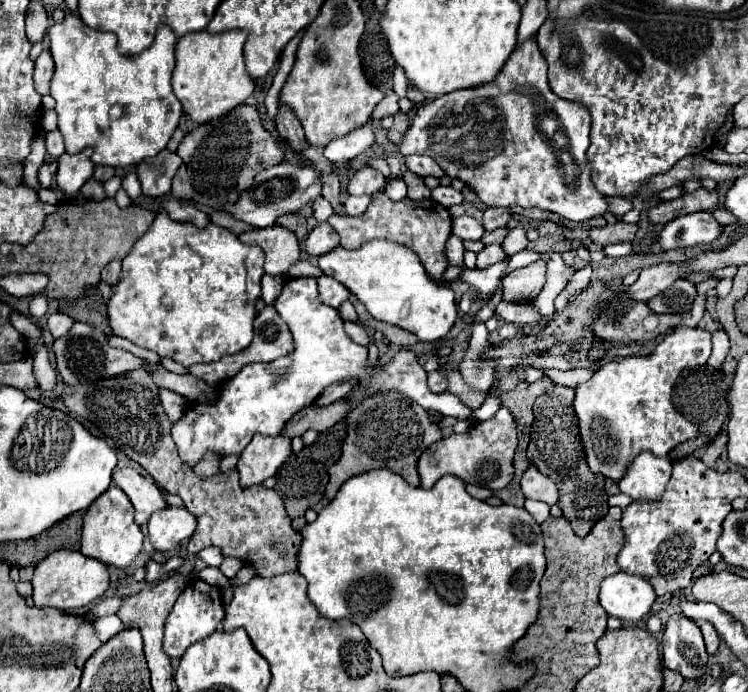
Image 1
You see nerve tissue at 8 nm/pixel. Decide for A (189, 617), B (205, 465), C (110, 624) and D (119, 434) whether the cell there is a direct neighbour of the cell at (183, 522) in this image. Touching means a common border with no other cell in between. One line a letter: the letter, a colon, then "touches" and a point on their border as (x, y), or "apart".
A: apart
B: apart
C: apart
D: touches (195, 519)

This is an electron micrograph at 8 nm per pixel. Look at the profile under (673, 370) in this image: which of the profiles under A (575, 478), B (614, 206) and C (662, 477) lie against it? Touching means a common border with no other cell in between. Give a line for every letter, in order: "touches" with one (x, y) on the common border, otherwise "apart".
A: touches (582, 441)
B: apart
C: touches (635, 457)

